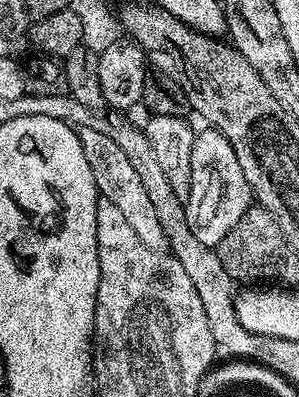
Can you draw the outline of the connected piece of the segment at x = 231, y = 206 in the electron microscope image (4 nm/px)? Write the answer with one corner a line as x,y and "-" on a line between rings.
201,129
194,140
194,152
190,152
190,196
184,203
190,232
202,244
215,248
253,204
252,189
246,184
246,176
242,176
242,164
238,164
230,140
217,130

